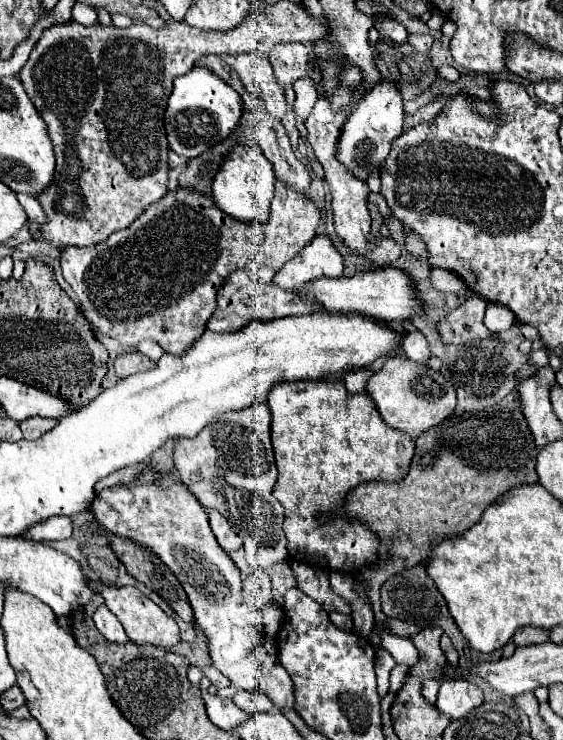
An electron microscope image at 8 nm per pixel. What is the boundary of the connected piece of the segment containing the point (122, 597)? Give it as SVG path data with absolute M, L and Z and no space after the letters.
M89 579L89 585L91 588L102 591L108 609L122 621L122 625L126 627L128 637L134 643L138 643L138 645L150 643L150 645L156 645L160 649L172 649L180 641L180 631L178 631L176 621L170 615L166 615L152 599L148 599L136 587L107 587L100 584L97 585L97 582L92 579Z

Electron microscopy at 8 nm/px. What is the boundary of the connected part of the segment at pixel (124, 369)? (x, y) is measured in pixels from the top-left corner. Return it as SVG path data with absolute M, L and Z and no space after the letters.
M128 351L128 353L120 355L120 357L116 359L116 363L114 363L116 375L118 375L120 379L124 379L124 377L128 377L128 375L134 375L134 373L138 373L138 371L152 369L154 365L156 365L156 363L154 363L152 359L148 359L146 355L138 353L138 351Z

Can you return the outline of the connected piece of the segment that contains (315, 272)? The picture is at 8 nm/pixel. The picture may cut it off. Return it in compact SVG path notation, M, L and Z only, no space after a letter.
M316 235L298 257L292 257L274 277L274 283L282 289L302 289L308 281L320 277L340 277L344 259L336 251L328 235Z

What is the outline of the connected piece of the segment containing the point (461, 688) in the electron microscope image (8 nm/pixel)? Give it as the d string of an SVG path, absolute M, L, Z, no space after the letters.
M444 679L438 691L436 707L450 719L460 719L482 705L482 689L468 679Z

